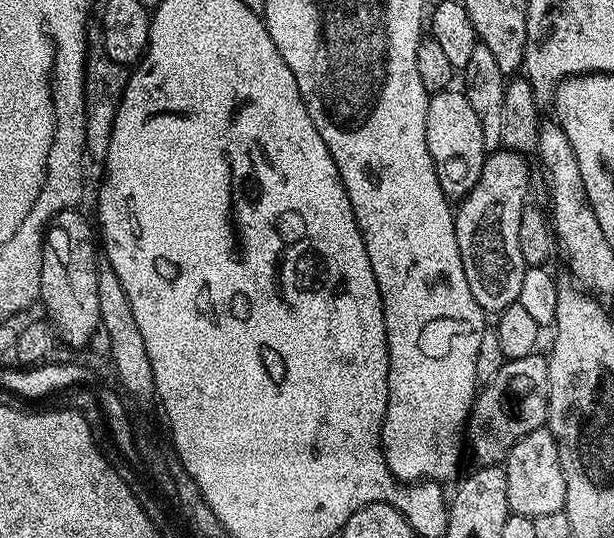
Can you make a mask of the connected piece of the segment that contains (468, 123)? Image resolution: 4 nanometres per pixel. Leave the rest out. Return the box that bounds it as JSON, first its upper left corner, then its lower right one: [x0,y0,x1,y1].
[426,86,488,202]

